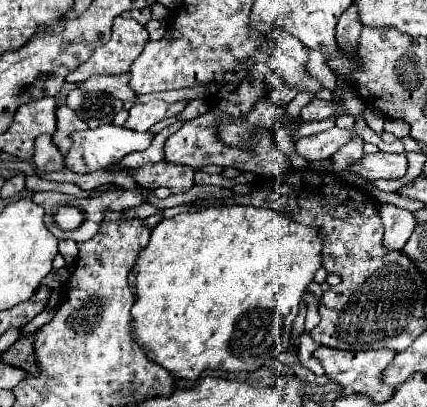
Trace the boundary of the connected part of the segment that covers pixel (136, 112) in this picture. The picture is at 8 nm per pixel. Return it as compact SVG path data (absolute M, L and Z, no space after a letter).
M153 99L145 105L133 105L131 111L129 111L129 119L125 121L125 127L133 129L133 131L147 131L157 121L179 115L185 109L187 103L189 103L189 99L181 99L181 101L175 101L175 103Z

